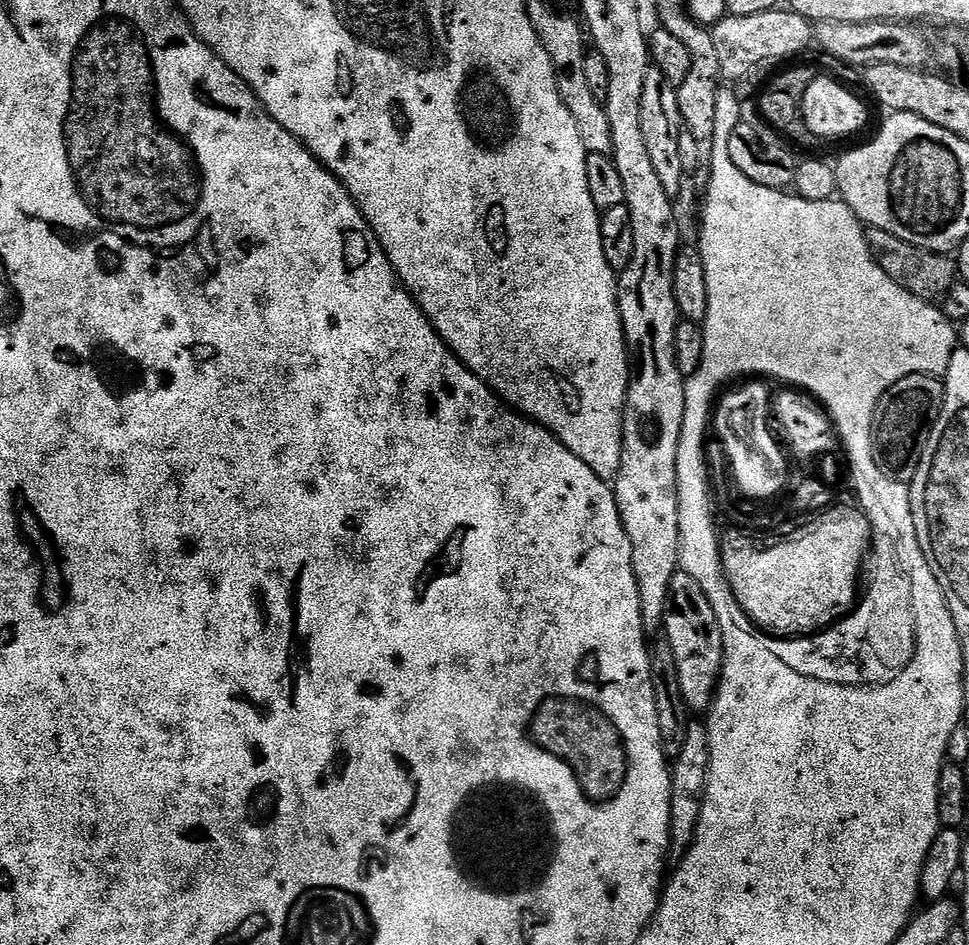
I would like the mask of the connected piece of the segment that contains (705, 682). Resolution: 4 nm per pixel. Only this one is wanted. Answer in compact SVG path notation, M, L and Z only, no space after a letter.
M677 570L674 578L670 578L662 632L670 650L674 650L678 686L685 704L693 713L703 713L711 705L716 686L720 682L724 667L724 643L714 606L710 606L710 598L706 598L702 586L698 586L698 582L694 582L694 578L690 578L690 574L683 570Z

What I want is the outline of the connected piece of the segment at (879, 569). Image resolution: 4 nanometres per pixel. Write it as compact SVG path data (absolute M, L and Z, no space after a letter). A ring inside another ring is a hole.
M889 534L886 538L882 538L878 542L878 550L875 555L877 567L874 569L875 581L872 583L871 595L862 606L858 606L858 610L854 614L845 616L842 620L837 620L831 627L825 628L827 636L819 636L819 639L809 639L812 644L816 644L816 648L828 648L828 652L836 652L836 648L840 648L840 644L844 644L844 648L840 648L840 652L836 652L836 656L840 656L840 664L844 664L844 660L848 660L848 664L856 664L856 656L864 656L864 668L872 668L872 672L880 672L880 676L889 676L887 671L901 670L909 664L912 656L916 653L916 623L912 621L912 595L910 594L910 578L906 574L906 570L902 570L900 559L896 553L896 538ZM836 632L840 632L840 636L844 636L844 640L840 640L840 644L836 644Z

